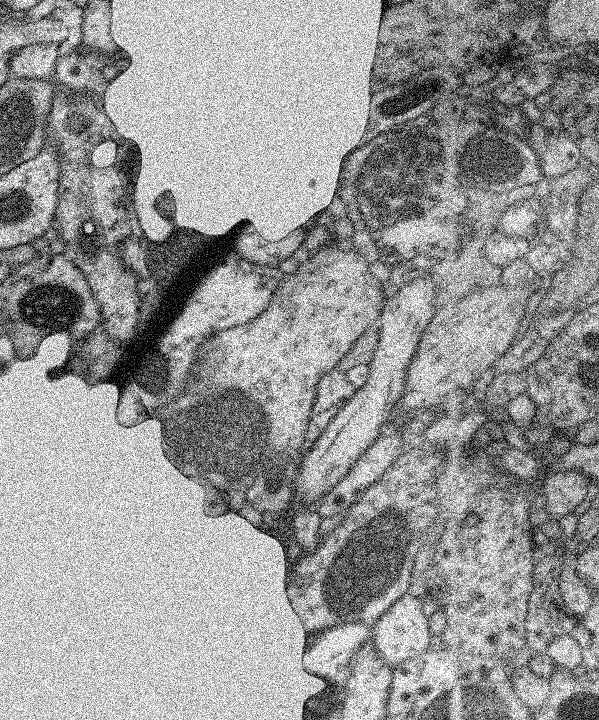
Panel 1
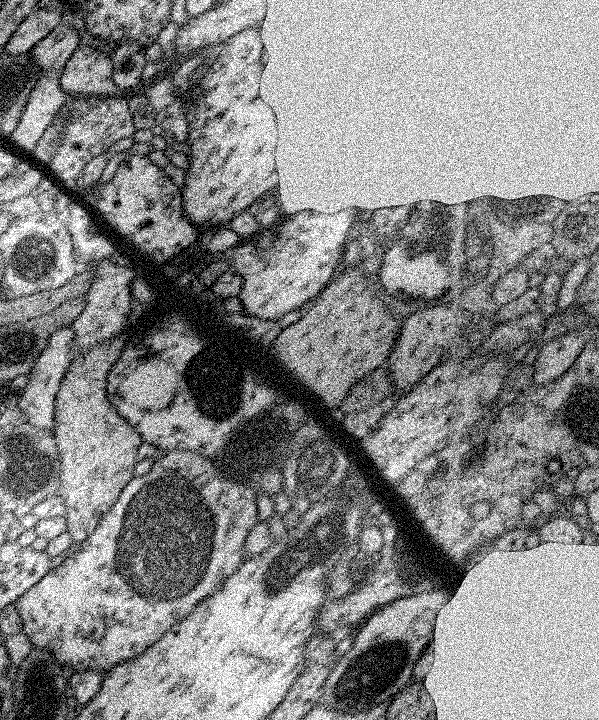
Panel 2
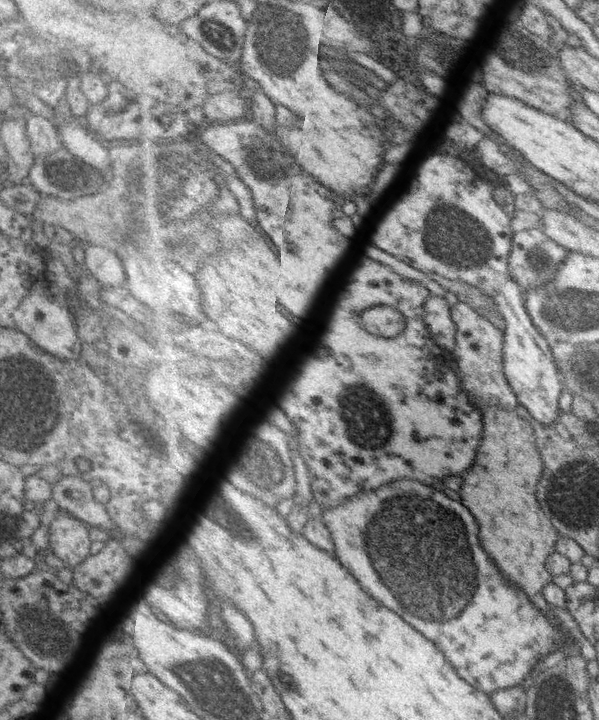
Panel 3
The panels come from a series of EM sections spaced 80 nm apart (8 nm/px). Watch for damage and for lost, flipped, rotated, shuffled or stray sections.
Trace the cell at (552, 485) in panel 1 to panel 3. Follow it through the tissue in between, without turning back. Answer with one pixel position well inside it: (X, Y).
(68, 542)

